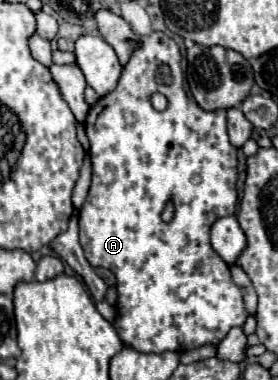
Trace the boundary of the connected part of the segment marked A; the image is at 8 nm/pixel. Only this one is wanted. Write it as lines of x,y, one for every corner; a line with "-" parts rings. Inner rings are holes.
151,32
149,36
143,36
139,40
139,48
135,48
135,52
131,54
131,60
127,62
127,66
123,68
123,74
117,82
117,88
113,92
109,92
107,96
99,98
97,104
91,106
87,120
85,120
85,130
87,130
87,138
89,138
89,154
91,154
91,162
93,162
93,182
87,194
85,204
79,210
79,242
83,246
85,258
91,266
99,266
99,268
109,268
115,270
117,276
117,292
119,292
119,310
121,316
117,316
117,320
113,322
119,338
123,340
123,344
135,348
137,352
155,352
161,354
165,350
173,350
173,352
185,352
185,350
193,350
199,346
207,346
213,344
217,346
223,336
227,336
227,332
235,326
243,328
245,320
247,320
247,312
243,306
243,294
237,288
237,284
231,280
231,272
229,266
219,258
219,254
213,250
211,240
209,240
209,230
211,224
215,224
215,220
223,218
223,216
231,216
237,210
237,148
229,142
227,136
227,122
225,122
225,110
213,110
213,112
205,112
203,108
199,108
199,104
195,104
195,100
187,98
185,90
183,90
183,72
181,72
181,52
179,46
165,36
163,32
-
161,64
167,64
171,68
171,78
173,82
169,86
159,84
157,82
157,70
-
153,92
161,92
167,98
167,108
163,112
157,112
151,106
151,94
-
167,202
173,202
175,206
175,216
171,222
163,222
161,220
161,212
165,208

